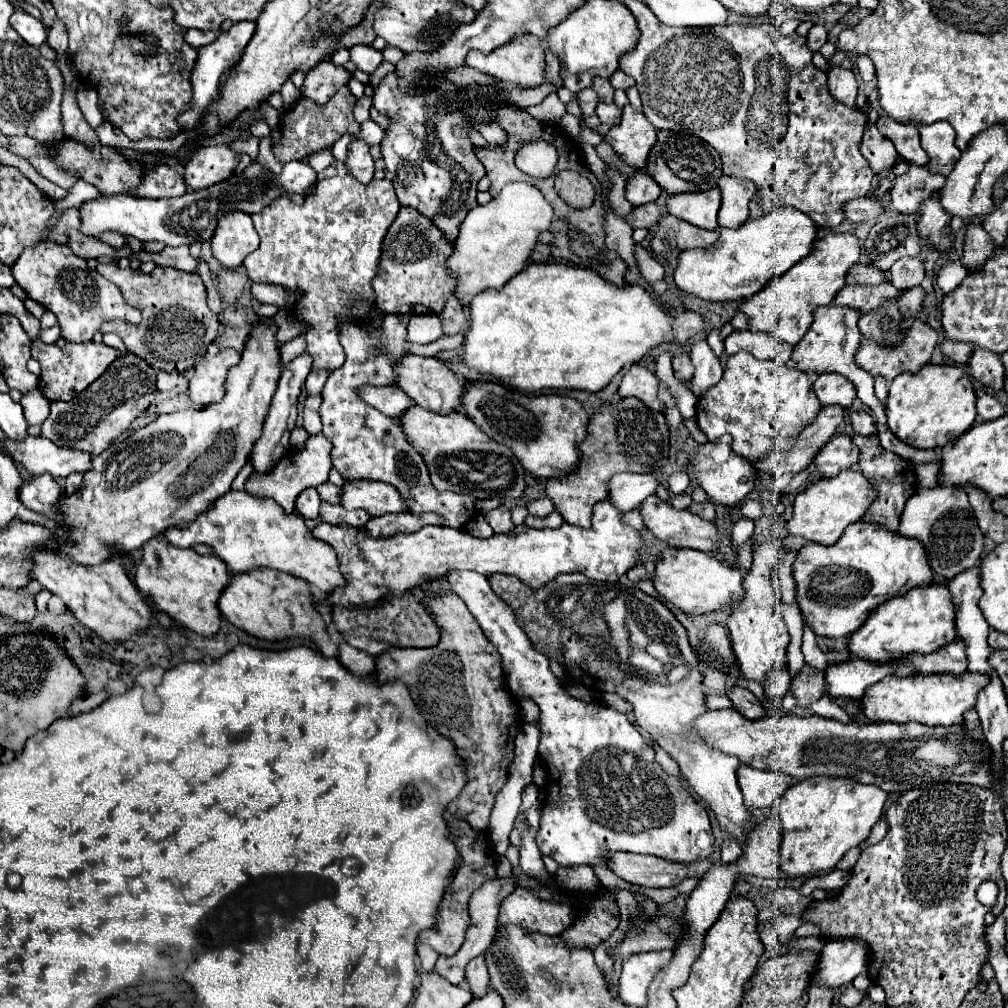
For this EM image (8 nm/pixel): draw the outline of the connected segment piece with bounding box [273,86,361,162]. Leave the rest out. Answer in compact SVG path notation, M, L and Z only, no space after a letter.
M343 86L327 104L315 104L309 98L301 98L281 120L283 120L283 136L273 146L273 154L279 162L287 160L305 160L307 156L331 148L343 134L359 134L361 126L353 118L355 108L355 96L349 92L347 86Z

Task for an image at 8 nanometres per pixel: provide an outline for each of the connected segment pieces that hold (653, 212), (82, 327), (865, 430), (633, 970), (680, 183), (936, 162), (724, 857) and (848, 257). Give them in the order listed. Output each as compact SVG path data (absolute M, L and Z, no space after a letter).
M651 202L651 204L645 204L645 206L633 208L631 214L627 216L627 222L633 228L651 228L653 224L659 222L659 216L661 216L659 206L655 202Z
M39 242L33 248L25 248L11 266L11 272L29 298L57 316L61 334L69 342L89 342L107 320L119 318L135 326L141 322L141 312L131 304L125 304L121 290L113 282L105 280L97 270L89 268L89 264L75 256L69 246Z
M851 412L849 418L851 418L851 424L853 424L855 432L861 434L861 436L873 436L873 434L877 432L875 420L873 420L871 414L865 414L865 412Z
M661 950L629 956L629 960L623 962L623 972L619 978L619 998L627 1006L645 1006L649 986L657 972L671 962L671 954L671 950Z
M659 130L657 144L649 152L647 172L669 194L707 192L717 184L719 176L723 174L721 156L717 154L717 150L713 146L699 140L697 136L691 136L685 132L669 132L669 130Z
M935 122L929 126L919 126L921 146L929 156L929 172L947 176L955 162L959 160L961 152L955 146L955 132L949 122Z
M731 838L724 840L721 848L721 861L723 864L735 862L742 855L740 844Z
M827 234L819 238L807 258L795 264L791 272L773 280L761 292L753 294L741 304L741 312L749 316L749 330L769 332L777 340L797 344L813 322L813 308L827 306L833 302L835 294L845 286L845 276L849 268L859 260L861 244L855 234Z

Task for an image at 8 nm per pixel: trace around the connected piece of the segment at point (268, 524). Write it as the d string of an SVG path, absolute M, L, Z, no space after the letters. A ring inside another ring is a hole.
M231 490L195 522L187 524L185 528L170 528L163 535L170 544L181 548L209 544L231 572L269 566L315 584L323 594L329 594L333 588L345 584L333 548L321 540L315 540L303 518L297 514L285 514L279 504L273 504L273 498L259 498L245 490Z

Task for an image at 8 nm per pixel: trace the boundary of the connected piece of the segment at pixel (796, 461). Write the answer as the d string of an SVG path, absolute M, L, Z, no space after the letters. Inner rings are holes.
M839 404L821 408L817 418L799 434L793 450L787 456L771 454L765 460L755 462L757 470L769 472L775 478L779 478L787 472L793 472L793 474L801 472L803 468L807 468L813 462L813 456L821 450L821 446L827 444L835 436L837 428L843 422L845 422L845 410Z

